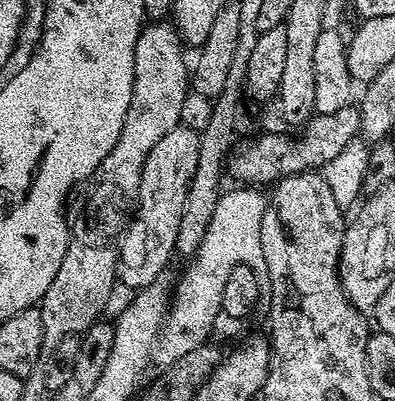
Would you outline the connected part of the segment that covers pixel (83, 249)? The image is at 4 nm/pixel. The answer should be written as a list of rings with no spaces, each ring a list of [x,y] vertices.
[[[168,19],[146,23],[135,42],[135,82],[131,90],[131,106],[127,106],[127,118],[123,118],[123,130],[119,130],[119,142],[111,146],[111,154],[107,154],[107,158],[99,162],[97,169],[76,189],[72,197],[67,254],[63,254],[59,274],[55,274],[51,286],[47,286],[47,294],[39,305],[43,318],[42,353],[48,354],[55,350],[55,346],[59,346],[65,336],[85,333],[92,324],[102,319],[107,297],[111,294],[111,286],[118,283],[117,254],[121,238],[137,207],[139,178],[143,178],[143,162],[147,162],[147,154],[151,154],[155,142],[171,134],[171,130],[178,128],[181,123],[183,98],[191,88],[191,68],[187,60],[185,64],[181,48],[183,49],[182,38]]]

